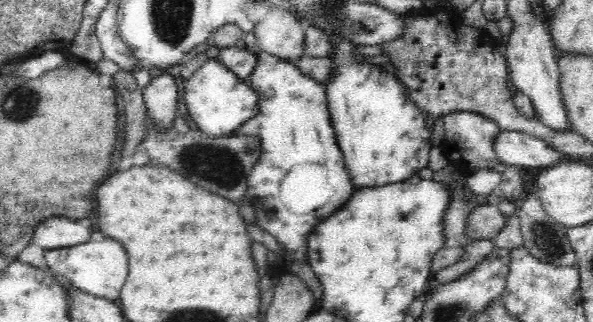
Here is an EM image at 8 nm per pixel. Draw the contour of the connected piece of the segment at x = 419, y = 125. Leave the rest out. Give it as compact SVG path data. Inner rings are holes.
M336 33L329 36L338 44L330 57L336 70L324 83L328 108L346 170L356 191L399 183L418 175L421 169L428 167L432 149L426 114L408 99L403 84L383 71L377 60L355 54L353 50L357 46Z

